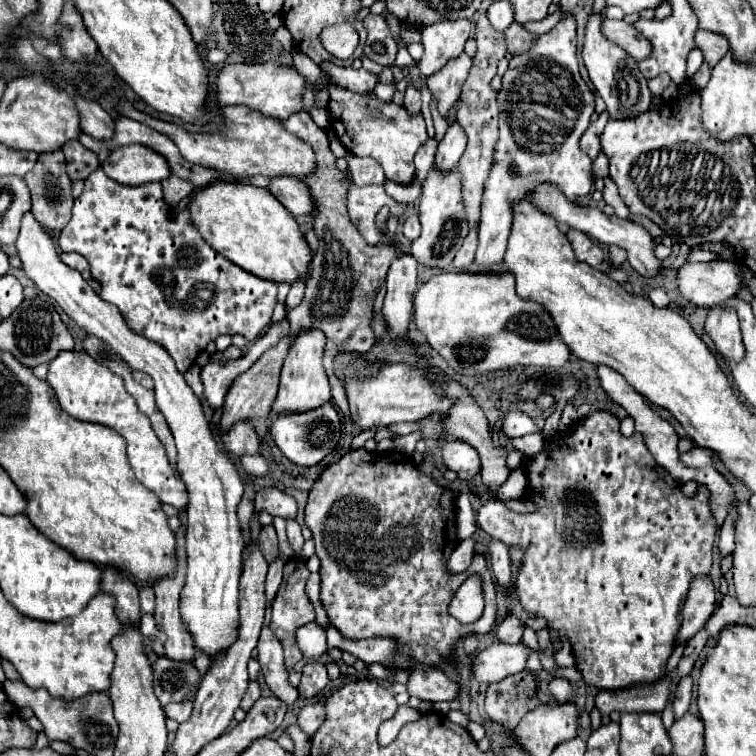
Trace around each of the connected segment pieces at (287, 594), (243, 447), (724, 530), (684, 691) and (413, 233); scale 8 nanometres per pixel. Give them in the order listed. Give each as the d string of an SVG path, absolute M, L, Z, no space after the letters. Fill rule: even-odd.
M291 559L285 563L285 571L283 571L283 583L279 587L279 593L273 601L273 621L271 621L271 629L275 633L275 637L281 641L283 651L285 651L285 665L287 669L293 669L295 663L299 663L303 659L301 651L297 649L297 641L295 641L295 631L305 625L315 621L315 609L305 593L305 583L309 579L309 569L305 567L305 561L301 559Z
M243 419L231 425L227 433L221 435L223 447L227 453L241 457L241 455L257 455L259 453L259 439L251 419Z
M725 519L723 527L721 527L721 533L719 533L719 543L717 543L717 549L719 549L721 557L731 555L733 545L735 545L735 531L731 529L731 519Z
M687 675L677 685L677 693L675 693L675 701L673 701L675 717L681 717L683 713L687 713L687 709L691 705L691 697L693 697L693 679L691 679L691 675Z
M411 215L411 217L405 219L405 223L403 223L403 235L405 235L407 241L415 241L421 235L421 223L419 223L417 215Z

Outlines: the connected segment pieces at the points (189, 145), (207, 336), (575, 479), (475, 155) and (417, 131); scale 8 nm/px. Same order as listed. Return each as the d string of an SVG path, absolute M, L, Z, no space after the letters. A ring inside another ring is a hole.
M119 101L117 109L121 115L135 119L135 121L141 121L141 123L169 135L177 143L177 147L181 149L181 153L187 161L199 163L199 165L203 163L203 167L213 167L213 169L231 173L235 177L265 175L271 179L271 177L289 175L289 177L305 179L317 167L315 165L315 153L313 153L311 145L307 145L299 137L293 137L291 133L287 133L283 129L281 119L267 117L267 115L259 113L257 109L251 109L249 105L223 107L221 113L225 117L225 129L219 133L189 133L189 131L181 129L179 125L165 123L165 121L153 119L145 113L139 113L129 101Z
M97 169L85 179L85 189L75 199L73 215L59 235L59 249L75 251L89 261L91 277L101 283L99 297L115 305L135 333L161 345L175 361L179 373L185 373L199 353L223 333L237 333L255 341L269 325L277 303L277 285L243 271L215 253L195 229L189 209L175 211L163 201L161 183L143 183L135 187L119 185L109 179L103 169Z
M599 411L599 413L589 415L587 419L581 419L579 423L573 425L573 429L569 433L561 433L559 439L549 439L545 449L527 461L527 475L529 475L527 499L531 499L537 505L537 513L519 515L519 513L509 511L499 501L487 501L477 513L479 527L485 529L487 533L491 533L491 537L501 539L507 547L525 547L523 565L519 569L517 583L515 583L519 603L529 613L543 615L547 619L547 627L549 627L549 623L559 623L559 629L565 627L565 635L573 647L577 669L581 671L583 679L587 683L593 683L597 689L621 691L621 689L629 689L637 683L661 681L667 673L665 671L667 659L671 657L673 645L677 641L677 633L679 633L679 625L681 625L681 609L687 599L691 577L699 575L699 573L709 573L709 569L712 567L713 547L718 527L715 527L715 521L709 511L709 491L705 487L701 487L701 493L697 493L695 497L685 497L681 491L681 485L663 467L657 465L657 461L649 453L643 437L639 433L633 433L631 437L623 437L619 431L619 419L607 411Z
M481 13L475 19L475 41L477 41L477 55L473 57L473 67L469 71L467 81L463 83L461 103L457 107L457 119L459 119L459 123L463 125L463 129L465 129L467 137L469 137L467 149L465 149L465 153L463 153L461 161L459 161L459 171L461 171L461 177L463 177L463 201L465 201L465 207L467 207L469 225L475 225L479 221L485 179L489 177L493 147L495 147L495 139L499 137L499 131L497 131L499 105L497 105L497 91L491 87L491 79L497 73L499 61L507 53L505 33L495 31L485 13Z
M337 83L329 85L329 117L331 127L355 157L373 157L381 163L385 177L397 183L409 183L413 179L415 167L413 157L417 149L427 141L427 127L421 113L413 115L403 105L393 101L381 101L375 93L353 93Z

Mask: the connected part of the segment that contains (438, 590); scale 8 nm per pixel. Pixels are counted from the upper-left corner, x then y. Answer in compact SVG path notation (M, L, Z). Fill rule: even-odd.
M351 449L337 463L323 469L309 491L305 507L305 523L313 533L315 553L321 561L321 601L329 621L345 639L391 637L397 643L397 657L391 667L409 671L415 665L439 667L453 659L457 641L469 633L489 633L495 613L495 585L491 571L485 565L471 565L463 573L451 573L447 559L457 547L457 493L437 485L435 479L421 473L407 455L399 451L379 453ZM479 575L485 597L483 615L471 623L459 623L447 613L447 607L459 585L469 577Z

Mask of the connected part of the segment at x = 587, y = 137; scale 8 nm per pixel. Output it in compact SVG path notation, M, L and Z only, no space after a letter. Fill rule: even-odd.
M603 111L603 113L597 117L597 121L591 123L589 129L587 129L587 131L583 133L583 137L581 137L581 149L583 149L583 153L589 155L589 159L595 159L595 157L599 155L599 151L601 151L599 137L601 137L603 127L607 125L607 121L609 121L609 113Z

